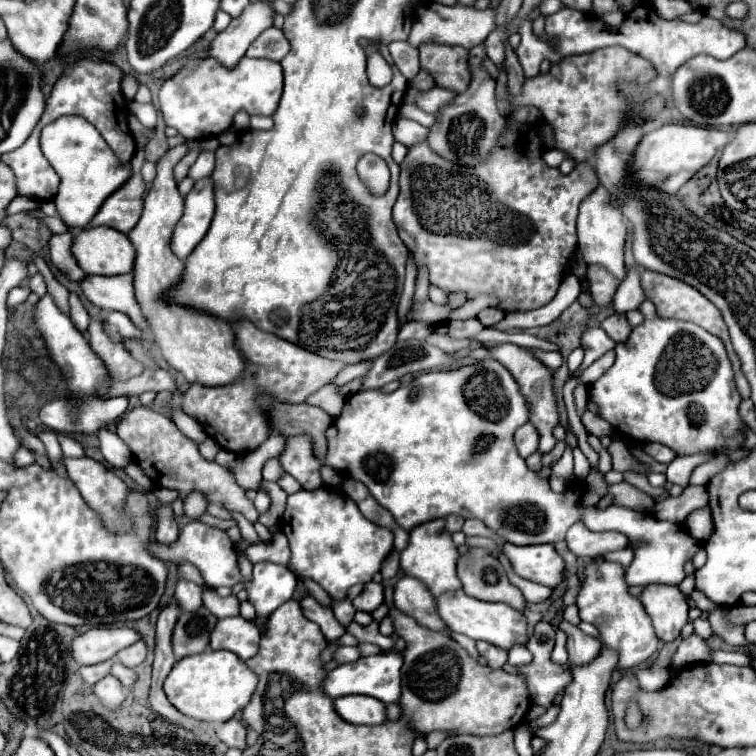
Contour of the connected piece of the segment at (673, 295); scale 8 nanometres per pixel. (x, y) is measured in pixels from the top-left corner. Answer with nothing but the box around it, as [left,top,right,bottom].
[640,269,750,399]

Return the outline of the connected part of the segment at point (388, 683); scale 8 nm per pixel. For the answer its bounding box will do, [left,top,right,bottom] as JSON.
[322,651,404,703]

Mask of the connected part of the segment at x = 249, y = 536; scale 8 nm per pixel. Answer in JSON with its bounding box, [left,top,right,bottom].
[232,513,262,543]

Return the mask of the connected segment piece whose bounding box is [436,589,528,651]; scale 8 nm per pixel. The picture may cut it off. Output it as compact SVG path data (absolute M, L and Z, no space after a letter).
M462 589L456 591L448 591L442 593L440 597L436 597L436 609L438 615L442 617L442 621L456 633L464 633L472 639L482 639L482 641L490 641L492 645L498 645L502 649L510 649L514 643L526 643L526 617L516 611L514 607L506 605L506 603L488 603L488 601L480 601L474 599L470 595L466 595Z

